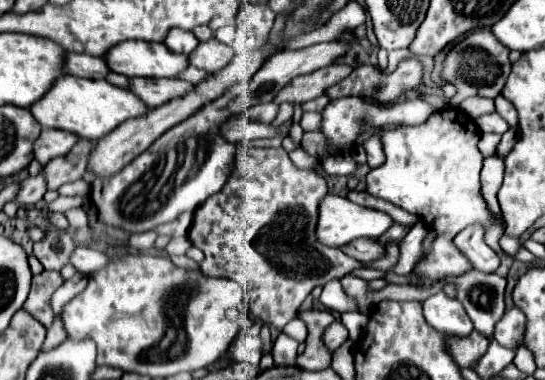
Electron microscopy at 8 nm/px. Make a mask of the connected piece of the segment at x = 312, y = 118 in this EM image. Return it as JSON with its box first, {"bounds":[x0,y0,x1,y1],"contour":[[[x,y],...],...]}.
{"bounds":[300,112,320,132],"contour":[[[304,112],[300,126],[304,132],[316,132],[320,130],[320,114],[318,112]]]}

